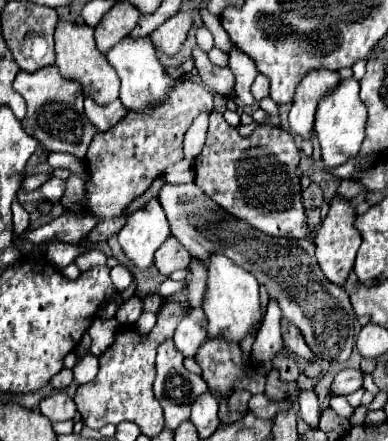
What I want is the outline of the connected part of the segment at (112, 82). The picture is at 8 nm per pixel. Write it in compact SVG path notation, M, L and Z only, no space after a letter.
M58 19L56 31L54 31L54 41L56 41L56 65L60 67L62 75L74 77L82 85L82 89L88 95L92 95L92 99L98 105L108 105L108 103L112 103L112 101L118 99L120 79L116 75L116 69L106 61L104 53L100 53L96 49L92 27L88 27L84 23L80 25L76 21Z

